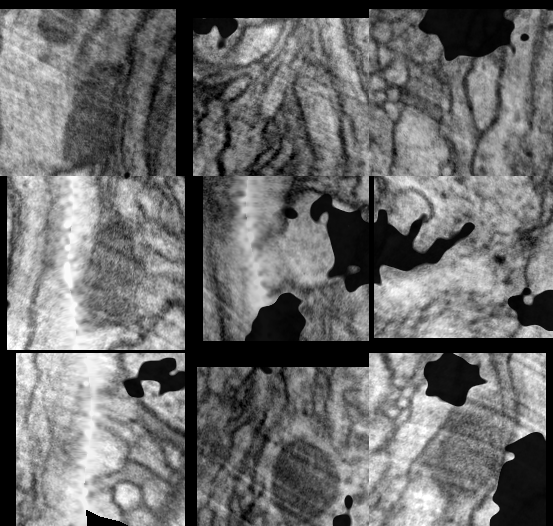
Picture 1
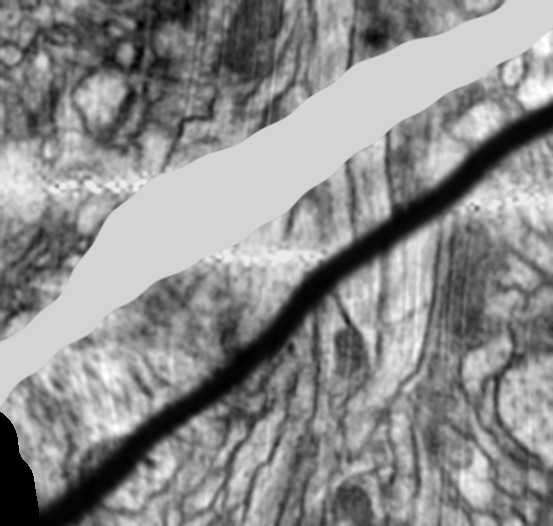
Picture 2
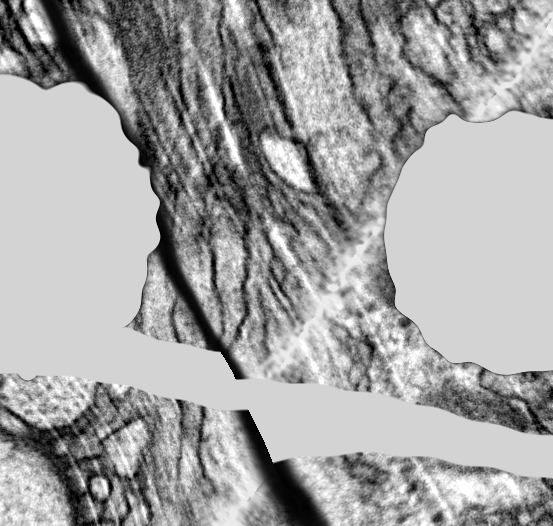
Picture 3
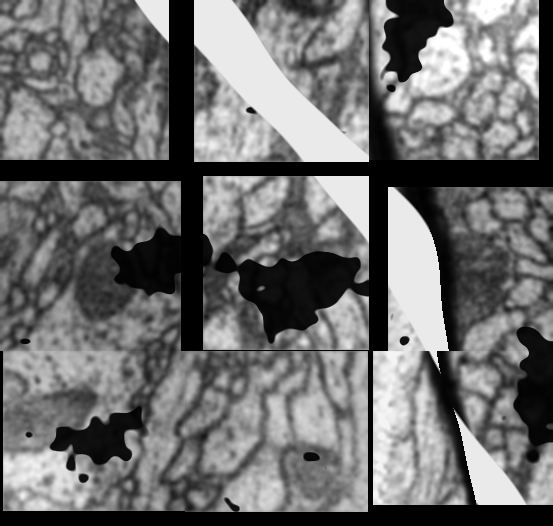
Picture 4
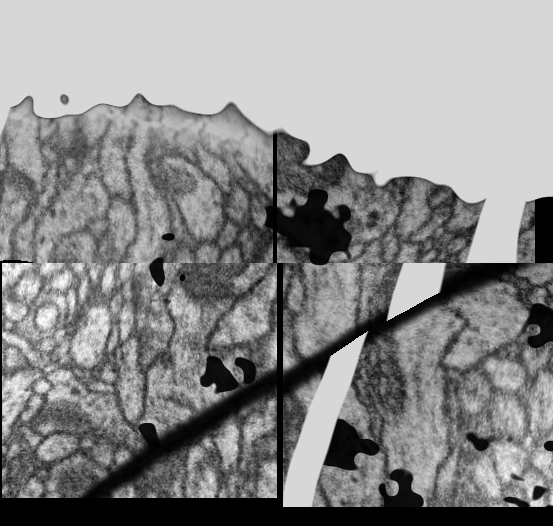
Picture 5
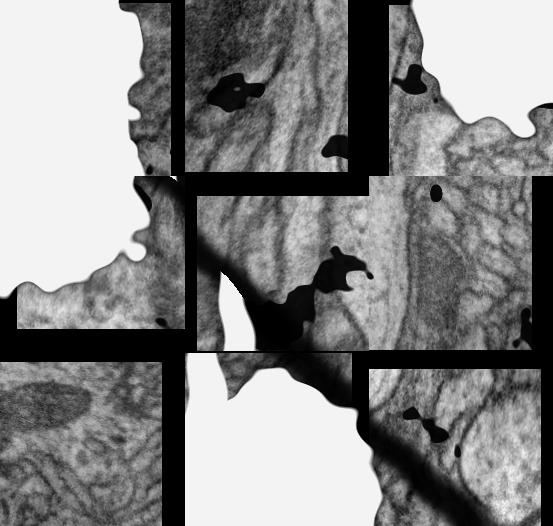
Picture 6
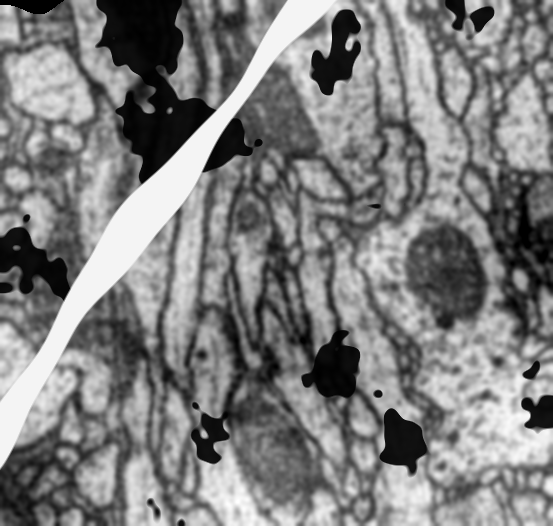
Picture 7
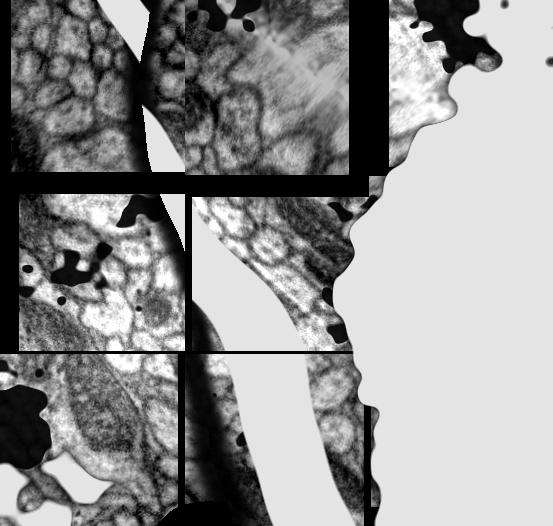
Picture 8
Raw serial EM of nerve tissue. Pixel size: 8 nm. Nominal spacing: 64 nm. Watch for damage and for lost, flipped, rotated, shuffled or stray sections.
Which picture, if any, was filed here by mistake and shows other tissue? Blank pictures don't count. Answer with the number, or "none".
8

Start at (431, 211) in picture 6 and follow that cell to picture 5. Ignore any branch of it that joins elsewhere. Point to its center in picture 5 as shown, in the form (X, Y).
(484, 468)

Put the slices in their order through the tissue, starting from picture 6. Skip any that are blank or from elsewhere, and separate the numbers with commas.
6, 2, 5, 4, 3, 1, 7

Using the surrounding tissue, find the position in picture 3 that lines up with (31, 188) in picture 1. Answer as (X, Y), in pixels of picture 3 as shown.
(159, 170)

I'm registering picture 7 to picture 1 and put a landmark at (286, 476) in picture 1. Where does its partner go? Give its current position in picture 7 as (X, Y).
(469, 267)

